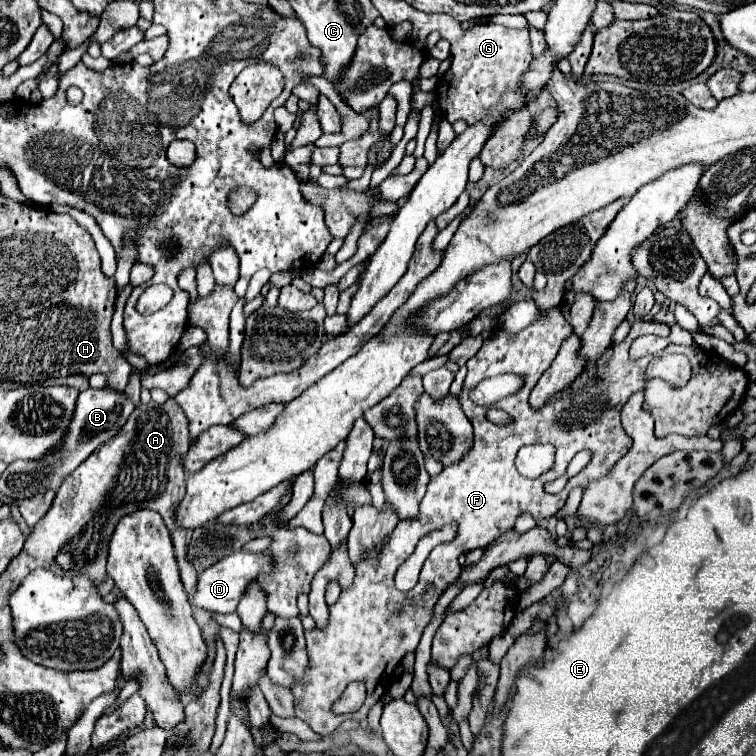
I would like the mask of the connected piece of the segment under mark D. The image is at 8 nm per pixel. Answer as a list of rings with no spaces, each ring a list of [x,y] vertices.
[[[267,550],[261,552],[235,552],[215,562],[211,568],[199,572],[197,592],[189,598],[193,608],[201,608],[207,612],[237,612],[239,600],[245,596],[247,588],[259,580],[261,574],[271,574],[275,570],[275,556]]]

